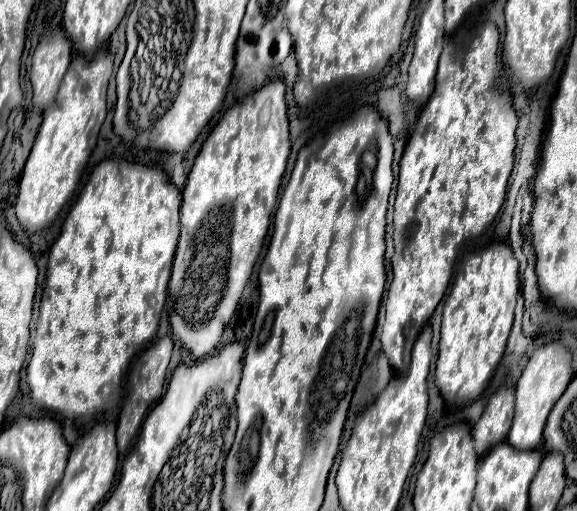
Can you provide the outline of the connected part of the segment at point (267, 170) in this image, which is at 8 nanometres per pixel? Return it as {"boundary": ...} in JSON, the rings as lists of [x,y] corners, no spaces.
{"boundary":[[[272,79],[264,89],[252,93],[252,97],[240,99],[230,107],[218,125],[212,129],[208,139],[198,153],[194,167],[188,175],[186,187],[182,191],[182,233],[176,249],[176,259],[170,277],[170,327],[172,335],[194,355],[210,355],[230,323],[232,315],[238,309],[242,291],[252,275],[254,263],[262,251],[274,207],[278,203],[278,191],[282,175],[286,171],[290,155],[290,137],[288,137],[288,115],[284,99],[282,79]]]}

